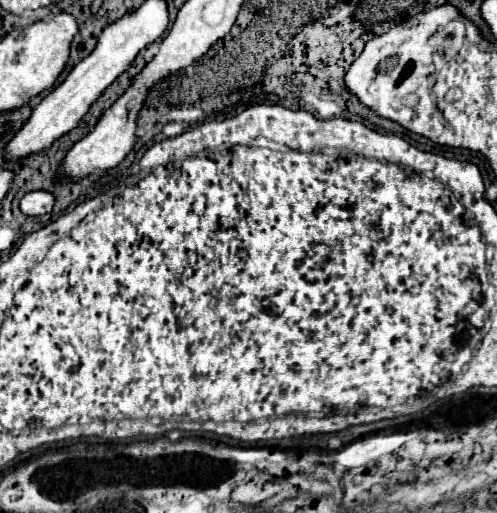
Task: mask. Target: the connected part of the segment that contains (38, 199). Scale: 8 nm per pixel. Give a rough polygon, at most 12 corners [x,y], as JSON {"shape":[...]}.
{"shape":[[45,189],[29,191],[21,199],[25,215],[51,213],[55,195]]}

